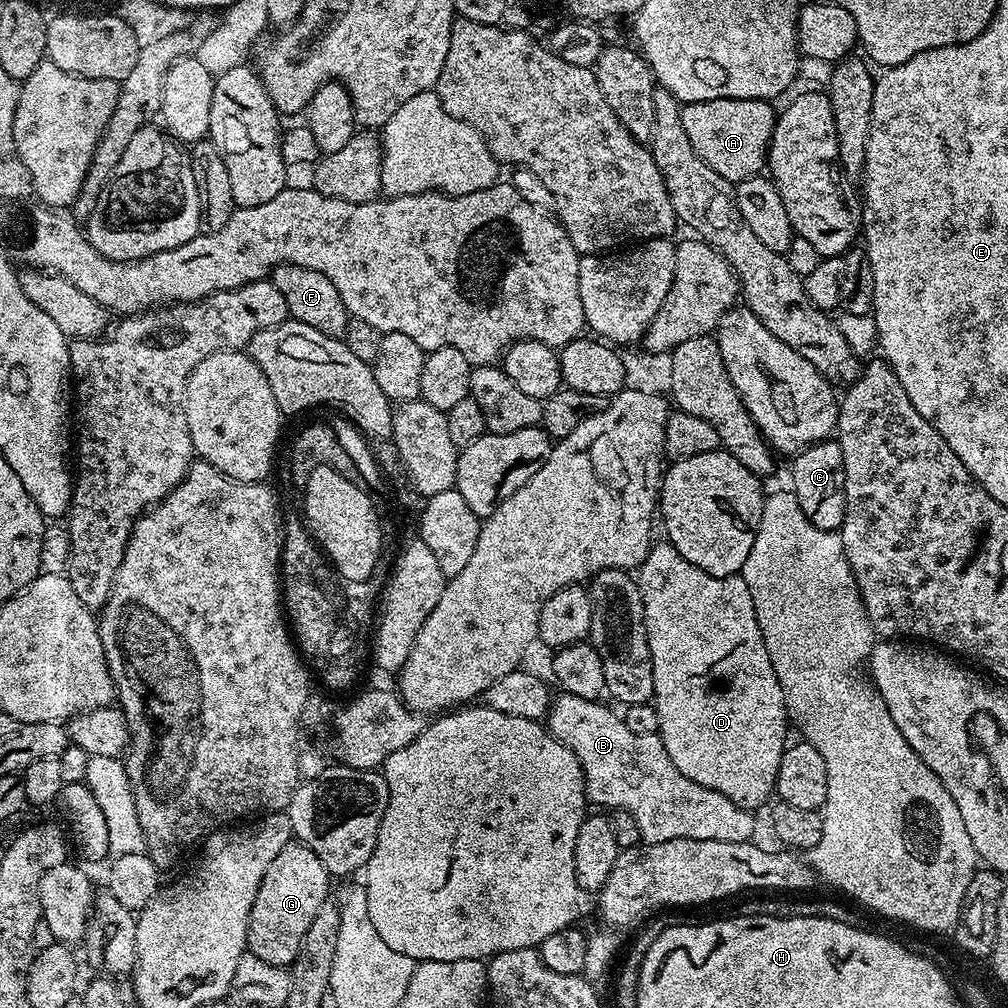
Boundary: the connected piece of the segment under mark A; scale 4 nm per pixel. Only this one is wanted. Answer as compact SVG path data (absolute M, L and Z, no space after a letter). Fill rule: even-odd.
M718 98L706 102L684 104L680 110L682 126L686 130L698 158L722 174L722 178L739 182L765 171L770 138L778 115L777 109L767 100L739 100L738 98Z

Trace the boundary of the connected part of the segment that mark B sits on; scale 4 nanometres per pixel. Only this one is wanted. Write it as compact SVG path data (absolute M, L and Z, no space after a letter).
M561 691L548 709L546 727L552 737L565 744L575 754L584 769L584 790L589 801L601 804L604 810L621 808L634 814L638 822L641 841L645 844L670 842L674 838L695 840L717 840L718 842L751 841L756 832L756 820L747 808L738 807L730 798L718 794L712 788L698 786L666 754L657 734L634 734L619 715L616 716L604 702L587 700L566 691Z

